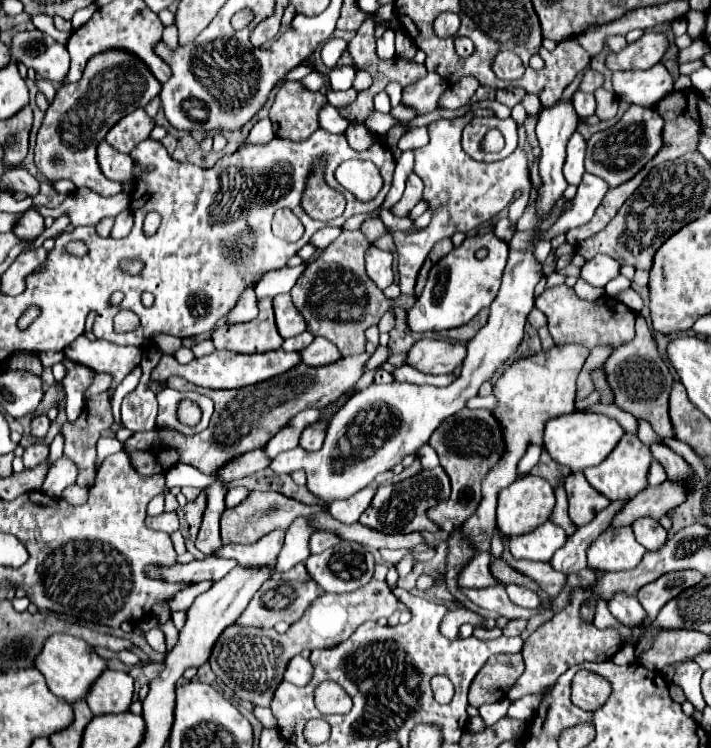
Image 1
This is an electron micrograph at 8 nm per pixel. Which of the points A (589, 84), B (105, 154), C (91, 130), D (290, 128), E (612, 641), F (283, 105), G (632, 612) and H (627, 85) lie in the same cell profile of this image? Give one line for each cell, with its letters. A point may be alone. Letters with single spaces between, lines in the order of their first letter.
A
B
C
D F
E
G
H

